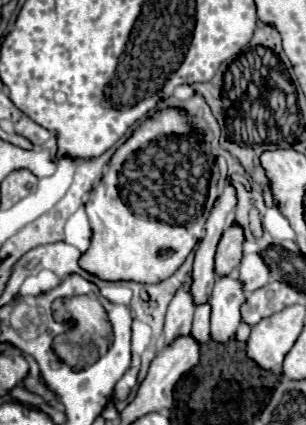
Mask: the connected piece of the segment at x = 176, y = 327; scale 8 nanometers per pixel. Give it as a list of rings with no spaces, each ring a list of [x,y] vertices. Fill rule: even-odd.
[[[188,280],[186,286],[182,286],[166,312],[166,324],[164,324],[164,334],[166,334],[166,344],[170,344],[174,338],[188,334],[192,328],[192,316],[194,316],[194,298],[190,294],[190,284],[192,280]]]

